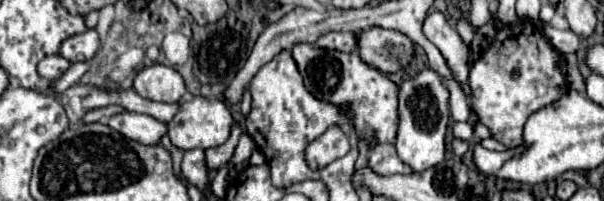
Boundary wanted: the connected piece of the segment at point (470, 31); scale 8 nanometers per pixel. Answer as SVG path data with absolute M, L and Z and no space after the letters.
M462 17L456 25L456 30L462 36L462 40L467 41L467 46L471 46L471 42L476 32L474 32L474 28L469 23L469 21Z

